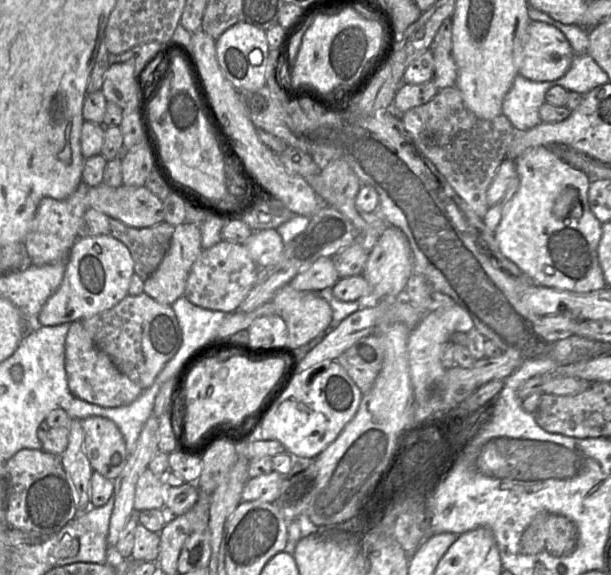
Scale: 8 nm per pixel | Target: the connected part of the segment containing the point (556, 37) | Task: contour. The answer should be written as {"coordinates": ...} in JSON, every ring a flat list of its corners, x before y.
{"coordinates":[[531,21,527,32,519,75,535,82,554,81,565,75,574,58,566,36,558,28,539,21]]}

